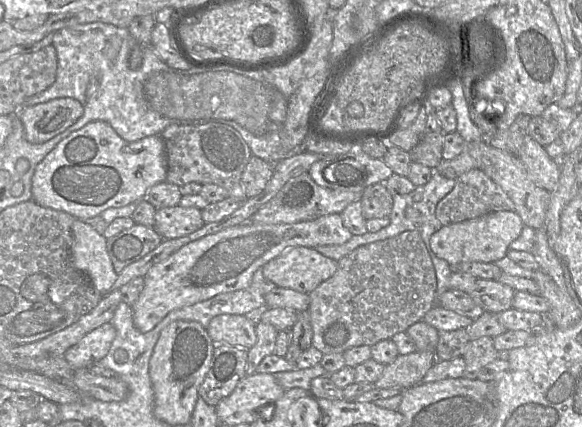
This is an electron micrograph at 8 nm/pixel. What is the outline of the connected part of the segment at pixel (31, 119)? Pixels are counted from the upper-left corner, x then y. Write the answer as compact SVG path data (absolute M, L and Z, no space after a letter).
M58 98L19 110L25 139L32 144L49 141L72 126L84 113L84 105L73 98Z

